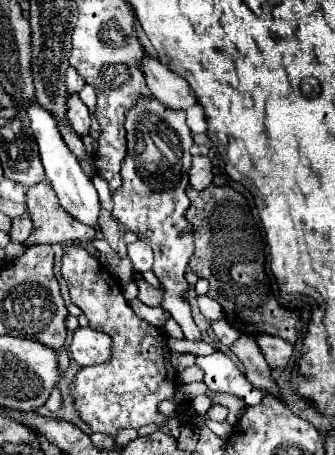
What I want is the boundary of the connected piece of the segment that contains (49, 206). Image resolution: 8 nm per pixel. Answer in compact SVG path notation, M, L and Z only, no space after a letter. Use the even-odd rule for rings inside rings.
M49 181L37 183L39 187L27 189L27 209L33 217L33 233L25 245L37 243L91 243L95 241L97 229L73 219L61 205Z

